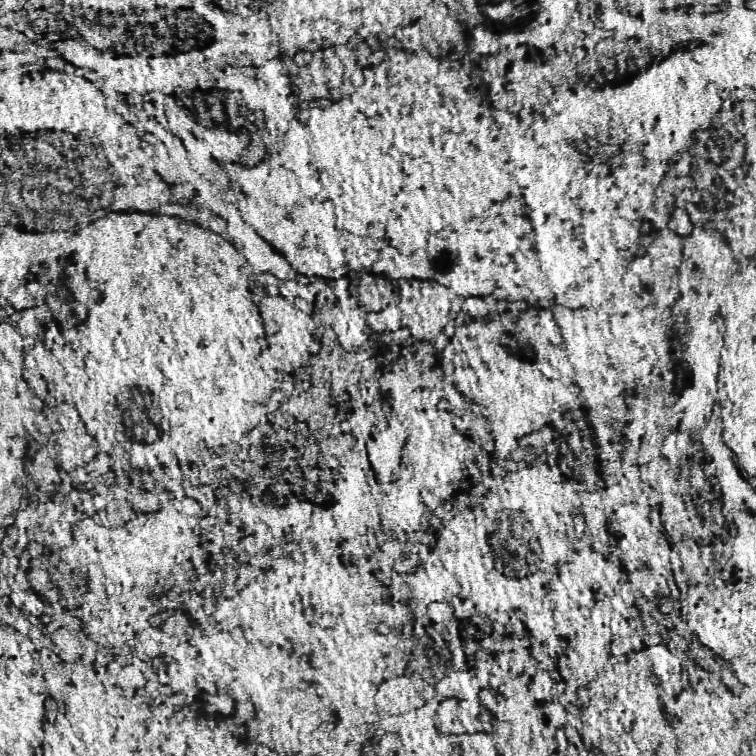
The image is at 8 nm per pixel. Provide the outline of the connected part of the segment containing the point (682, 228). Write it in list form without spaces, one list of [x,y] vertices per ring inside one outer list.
[[[682,208],[674,210],[674,214],[670,216],[670,222],[668,222],[666,228],[672,230],[672,232],[676,232],[678,236],[686,236],[690,232],[690,222],[688,222],[686,210],[682,210]]]

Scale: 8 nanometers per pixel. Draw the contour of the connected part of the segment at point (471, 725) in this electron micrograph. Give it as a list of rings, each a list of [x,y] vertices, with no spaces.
[[[446,698],[440,702],[436,728],[448,734],[490,732],[494,726],[492,714],[486,712],[478,700]]]

